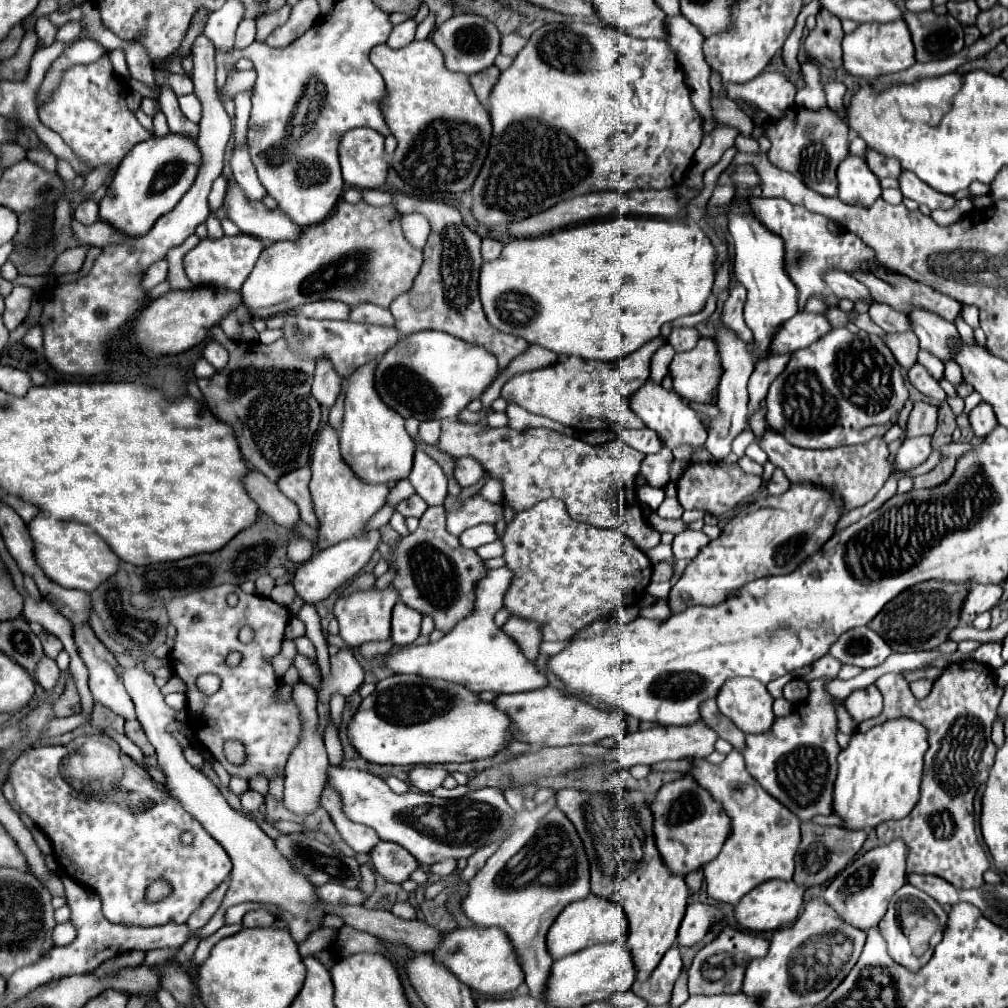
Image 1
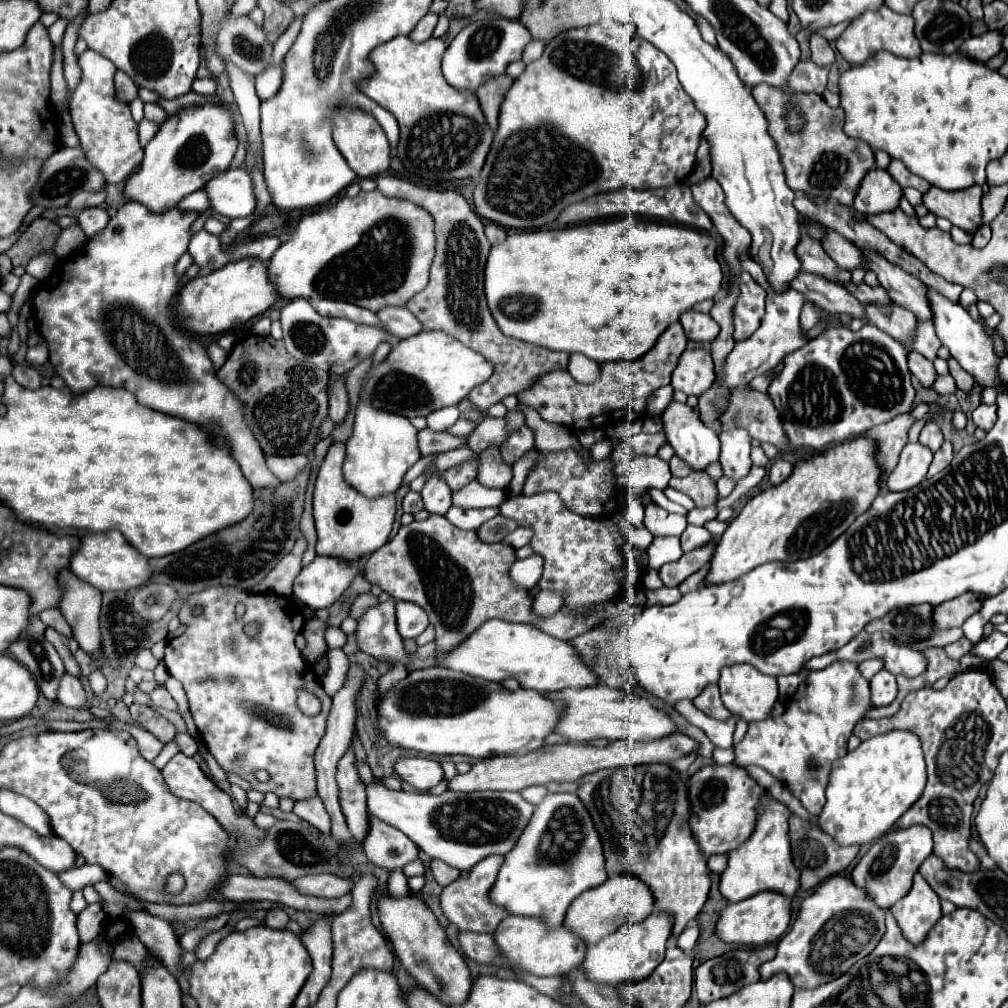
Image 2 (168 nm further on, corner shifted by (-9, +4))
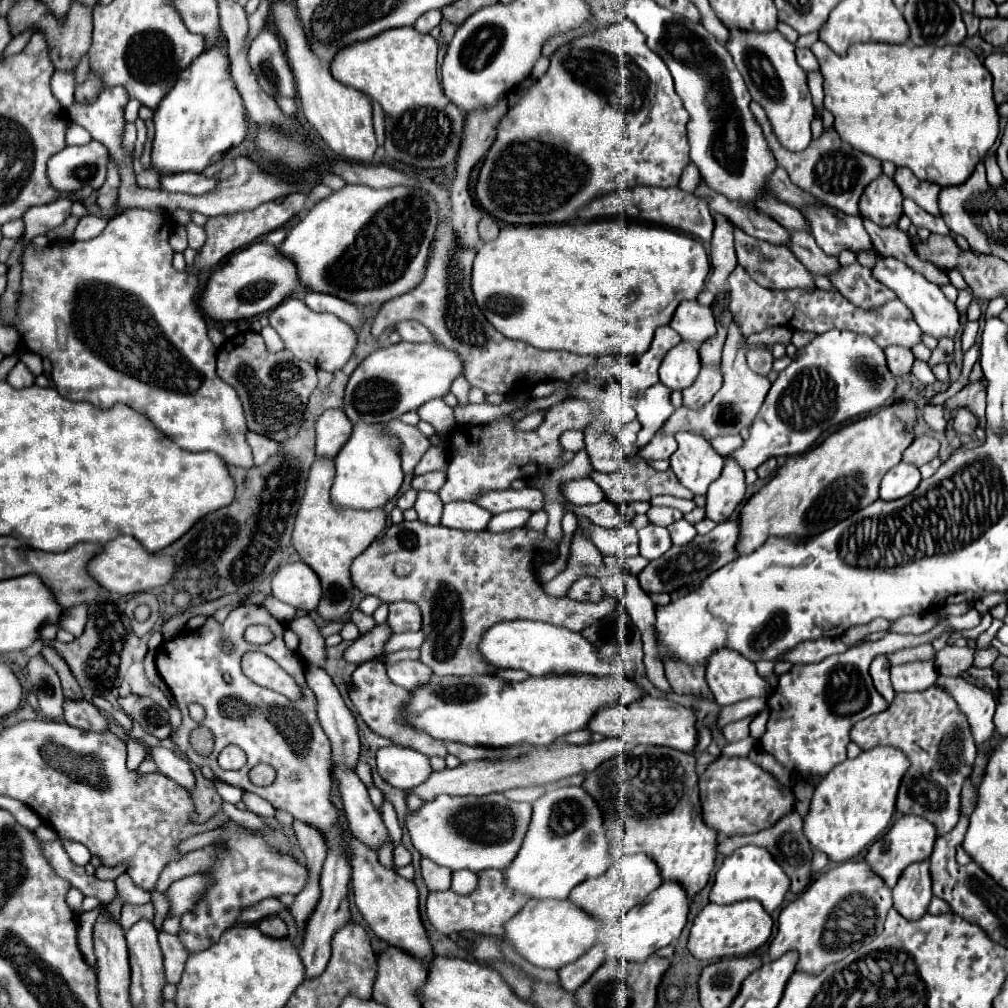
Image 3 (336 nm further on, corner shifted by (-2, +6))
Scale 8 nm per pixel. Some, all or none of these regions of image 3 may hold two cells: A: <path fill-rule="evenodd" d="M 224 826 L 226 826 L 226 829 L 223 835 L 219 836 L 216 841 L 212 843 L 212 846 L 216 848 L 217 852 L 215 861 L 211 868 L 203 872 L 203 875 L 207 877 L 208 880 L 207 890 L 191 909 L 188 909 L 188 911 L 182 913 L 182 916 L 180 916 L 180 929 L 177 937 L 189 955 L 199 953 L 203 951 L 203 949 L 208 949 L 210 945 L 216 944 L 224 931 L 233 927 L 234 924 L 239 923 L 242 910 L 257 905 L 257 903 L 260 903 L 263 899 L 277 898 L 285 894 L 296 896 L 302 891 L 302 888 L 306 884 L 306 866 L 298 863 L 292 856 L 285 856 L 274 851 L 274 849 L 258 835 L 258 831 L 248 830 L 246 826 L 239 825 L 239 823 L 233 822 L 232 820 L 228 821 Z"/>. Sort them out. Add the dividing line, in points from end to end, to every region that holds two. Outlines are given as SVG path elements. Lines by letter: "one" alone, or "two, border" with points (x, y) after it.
A: one

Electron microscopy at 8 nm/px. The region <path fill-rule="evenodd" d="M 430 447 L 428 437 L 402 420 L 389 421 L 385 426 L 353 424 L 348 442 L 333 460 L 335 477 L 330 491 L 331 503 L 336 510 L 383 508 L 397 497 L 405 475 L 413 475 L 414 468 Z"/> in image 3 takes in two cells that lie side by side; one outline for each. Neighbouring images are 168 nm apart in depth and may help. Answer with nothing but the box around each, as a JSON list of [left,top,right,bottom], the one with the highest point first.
[[385,420,431,475],[330,424,405,510]]

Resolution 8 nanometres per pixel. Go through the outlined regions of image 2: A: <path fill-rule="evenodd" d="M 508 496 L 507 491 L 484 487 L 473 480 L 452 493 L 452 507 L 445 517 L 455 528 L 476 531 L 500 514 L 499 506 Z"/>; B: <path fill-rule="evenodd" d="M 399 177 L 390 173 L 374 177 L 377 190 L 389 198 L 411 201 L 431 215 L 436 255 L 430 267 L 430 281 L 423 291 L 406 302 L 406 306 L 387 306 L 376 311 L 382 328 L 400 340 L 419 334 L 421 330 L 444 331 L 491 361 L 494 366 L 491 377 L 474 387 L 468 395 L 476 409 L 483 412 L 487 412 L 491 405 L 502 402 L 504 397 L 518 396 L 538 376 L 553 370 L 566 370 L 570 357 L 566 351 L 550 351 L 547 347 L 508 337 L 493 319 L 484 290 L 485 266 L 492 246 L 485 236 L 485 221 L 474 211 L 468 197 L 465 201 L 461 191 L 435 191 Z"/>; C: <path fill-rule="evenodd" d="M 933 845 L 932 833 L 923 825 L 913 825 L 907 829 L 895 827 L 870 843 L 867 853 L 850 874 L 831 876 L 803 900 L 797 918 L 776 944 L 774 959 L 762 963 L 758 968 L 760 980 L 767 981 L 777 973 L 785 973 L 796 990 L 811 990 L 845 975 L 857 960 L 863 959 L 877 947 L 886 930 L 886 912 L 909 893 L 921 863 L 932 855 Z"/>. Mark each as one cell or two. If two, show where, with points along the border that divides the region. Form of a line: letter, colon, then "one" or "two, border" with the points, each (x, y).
A: two, border (452, 505), (455, 504), (462, 507), (496, 506), (498, 508)
B: two, border (406, 306), (416, 318), (424, 329)
C: two, border (847, 875), (877, 906), (882, 907), (886, 911)

